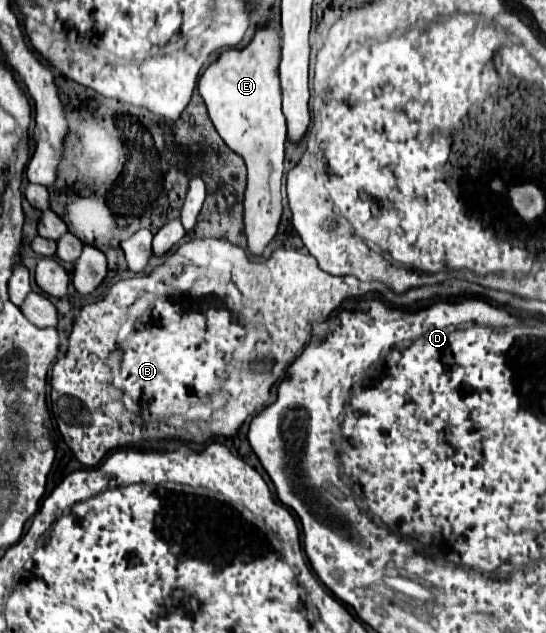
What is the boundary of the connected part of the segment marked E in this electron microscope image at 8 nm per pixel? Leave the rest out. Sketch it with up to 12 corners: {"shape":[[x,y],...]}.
{"shape":[[262,24],[198,80],[248,168],[244,234],[262,256],[282,218],[282,30]]}

